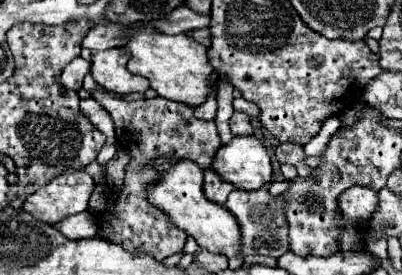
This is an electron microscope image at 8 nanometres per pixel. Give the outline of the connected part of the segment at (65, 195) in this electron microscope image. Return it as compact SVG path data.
M84 168L70 170L30 194L22 208L40 222L56 224L70 214L84 212L94 188L96 184Z

